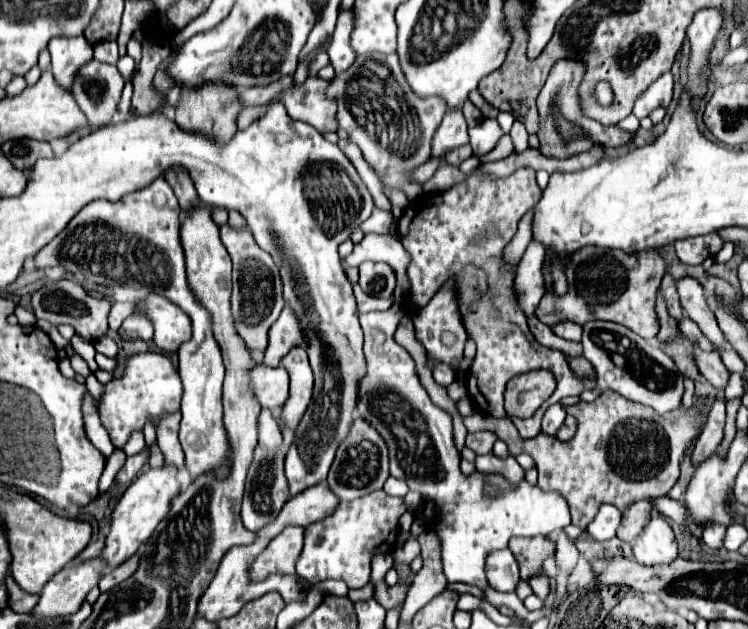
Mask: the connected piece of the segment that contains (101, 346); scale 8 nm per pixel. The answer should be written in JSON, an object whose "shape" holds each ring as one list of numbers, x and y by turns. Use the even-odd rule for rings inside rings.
{"shape":[[100,337,96,343,94,343,96,351,98,353,104,353,106,357,114,357,118,353,118,345,110,339,110,337]]}

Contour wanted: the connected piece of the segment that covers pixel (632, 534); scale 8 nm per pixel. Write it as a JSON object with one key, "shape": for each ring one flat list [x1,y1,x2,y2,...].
{"shape":[[648,501,632,503,632,507,626,507,622,511,622,523,620,523,620,531,616,531,616,537,626,543,632,543,650,515,652,515,652,505]]}

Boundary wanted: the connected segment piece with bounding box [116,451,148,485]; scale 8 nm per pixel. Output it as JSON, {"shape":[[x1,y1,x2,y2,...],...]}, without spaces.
{"shape":[[142,451,142,453,134,455,134,457,128,457,128,459,126,459,126,465,118,471,116,481,122,483,122,485,130,485,132,479,134,479,134,477,140,473,140,469,144,467,144,463,148,463,148,451]]}

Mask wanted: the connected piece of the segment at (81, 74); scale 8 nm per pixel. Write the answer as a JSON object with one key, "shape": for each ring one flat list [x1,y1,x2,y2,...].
{"shape":[[92,59,88,61,88,65,76,71,70,91,84,115,88,117,90,125,100,127,110,123,122,89,124,79,118,69,114,65]]}

